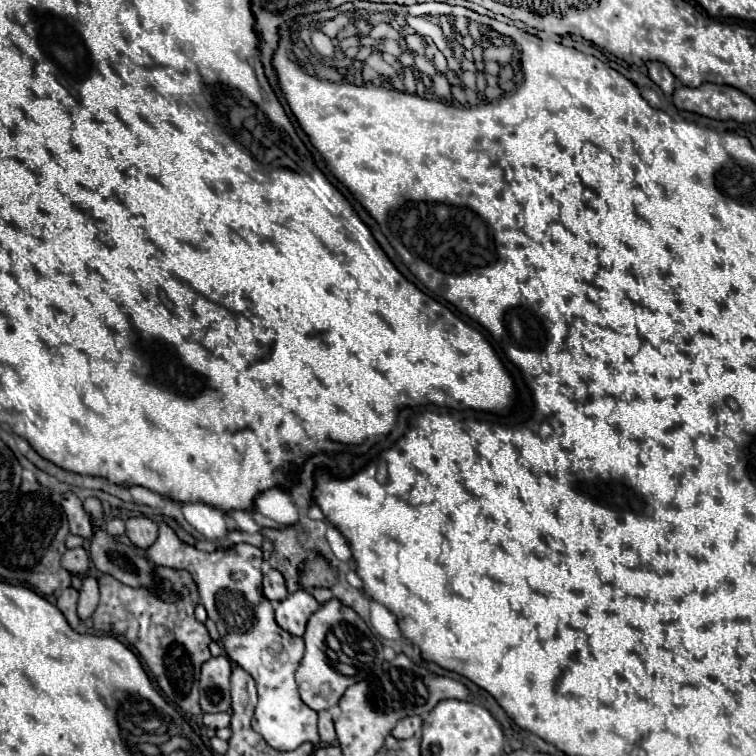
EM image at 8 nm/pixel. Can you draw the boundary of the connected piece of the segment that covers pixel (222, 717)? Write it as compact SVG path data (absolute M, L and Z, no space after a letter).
M218 712L218 714L204 714L204 726L216 730L230 726L230 714L228 712Z

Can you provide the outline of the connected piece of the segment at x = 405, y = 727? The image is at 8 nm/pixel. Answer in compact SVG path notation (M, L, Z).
M408 716L408 718L402 718L394 730L392 730L392 736L402 740L402 738L410 738L410 736L416 736L422 728L422 718L420 716Z

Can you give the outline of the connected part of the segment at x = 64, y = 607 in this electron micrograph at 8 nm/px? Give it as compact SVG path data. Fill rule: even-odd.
M66 588L66 590L62 590L60 594L58 594L58 602L56 602L56 606L60 608L60 612L64 614L64 618L68 620L68 624L72 626L72 628L76 628L78 626L78 616L76 616L76 602L78 602L78 592L74 590L74 588Z

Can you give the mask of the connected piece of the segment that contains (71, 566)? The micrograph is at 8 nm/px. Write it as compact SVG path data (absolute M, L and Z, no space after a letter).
M72 548L66 550L66 554L62 556L62 566L70 572L70 574L86 574L88 572L88 554L84 552L84 548Z

